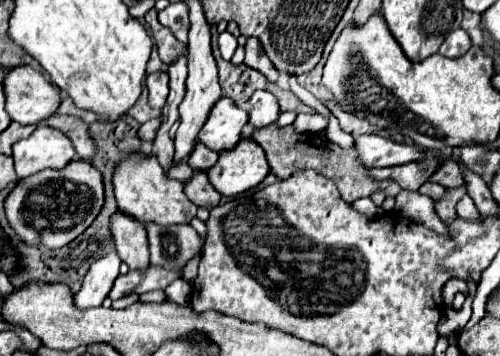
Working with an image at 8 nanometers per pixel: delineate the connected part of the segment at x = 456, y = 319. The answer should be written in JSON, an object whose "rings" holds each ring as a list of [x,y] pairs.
{"rings":[[[468,281],[468,297],[462,305],[462,309],[444,309],[440,315],[440,323],[438,323],[438,333],[440,335],[456,335],[464,329],[464,325],[468,323],[470,315],[472,315],[472,301],[476,295],[478,283],[476,281]]]}

